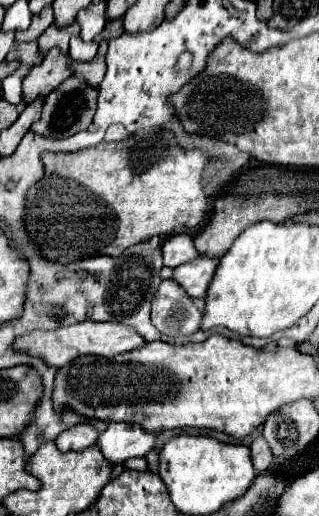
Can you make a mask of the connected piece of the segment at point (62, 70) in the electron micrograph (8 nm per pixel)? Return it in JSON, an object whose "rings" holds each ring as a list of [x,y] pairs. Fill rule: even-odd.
{"rings":[[[52,48],[44,56],[44,60],[40,64],[32,66],[28,76],[22,80],[22,102],[18,108],[22,110],[26,104],[34,102],[36,98],[48,96],[70,74],[72,74],[72,70],[68,68],[68,56],[60,54],[58,48]]]}

